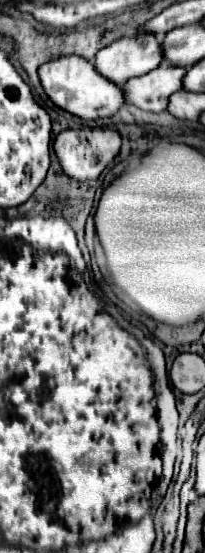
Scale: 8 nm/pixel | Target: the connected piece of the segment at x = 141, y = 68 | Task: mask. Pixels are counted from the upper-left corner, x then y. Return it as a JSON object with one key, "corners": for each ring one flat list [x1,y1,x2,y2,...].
{"corners":[[146,32,122,36,94,56,94,68,110,82,122,86,134,76,142,76,162,62,160,42]]}

